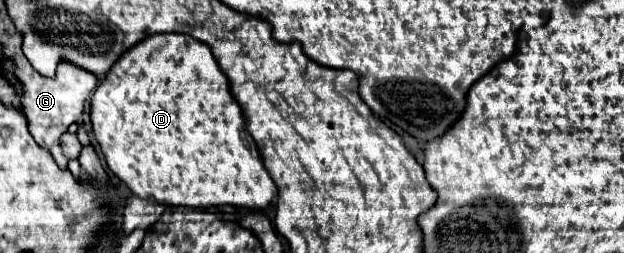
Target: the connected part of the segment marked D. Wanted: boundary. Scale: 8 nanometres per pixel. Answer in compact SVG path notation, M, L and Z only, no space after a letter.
M153 34L123 52L93 92L91 126L109 170L139 198L193 208L217 204L265 208L277 194L277 186L265 172L259 152L245 130L241 108L229 96L225 74L219 72L209 46L189 34Z

